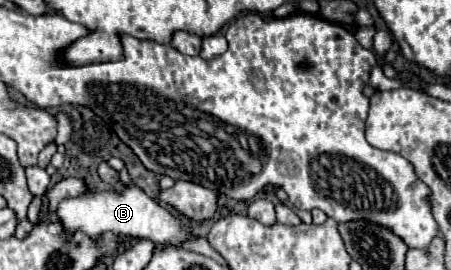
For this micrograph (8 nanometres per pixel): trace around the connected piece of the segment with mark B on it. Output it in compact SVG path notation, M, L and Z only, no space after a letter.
M124 188L124 190L108 190L108 192L92 192L80 194L76 198L64 198L56 208L56 218L64 226L68 234L84 232L94 242L102 240L102 234L112 232L116 236L126 236L130 240L152 240L154 244L172 244L180 246L182 242L190 240L194 234L182 224L182 216L172 214L170 210L162 208L156 200L146 196L140 188Z

